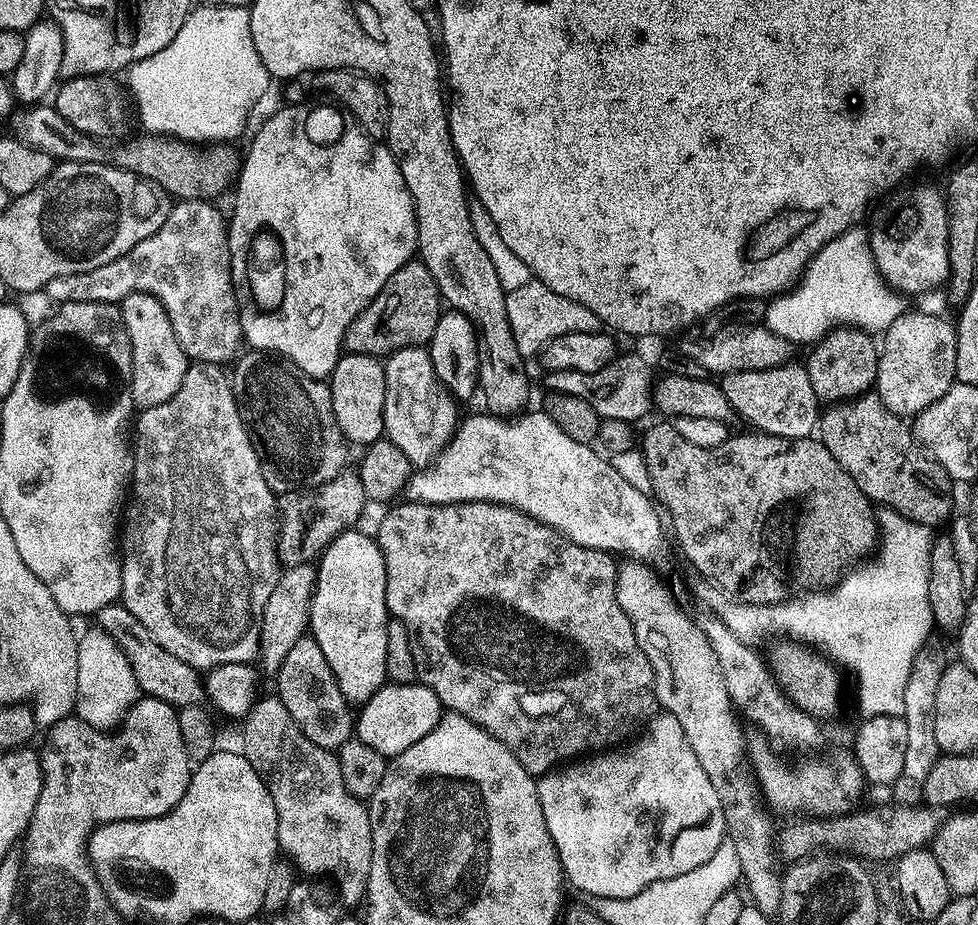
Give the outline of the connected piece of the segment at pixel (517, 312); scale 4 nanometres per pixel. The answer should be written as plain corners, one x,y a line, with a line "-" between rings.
535,278
526,282
526,286
506,293
506,318
510,318
510,330
514,334
514,342
518,342
518,350
525,358
539,357
547,344
554,342
554,338
562,338
562,334
571,332
590,334
601,331
602,328
594,310
586,310
582,302
562,298
562,294
554,294
550,286

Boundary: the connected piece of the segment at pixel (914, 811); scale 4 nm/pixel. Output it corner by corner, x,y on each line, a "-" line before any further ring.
892,802
889,808
884,808
880,816
876,812
854,812
849,814
836,814
831,818
820,818
816,825
812,824
788,824
785,828
781,827
778,832
778,848
783,859
788,862
803,860
815,853
825,844
825,849
831,850
836,854
860,854
865,852
872,860
889,860
895,862
900,859
902,854
910,850
918,850
931,845
935,840
938,830
945,824
946,812
942,808
929,808
927,806
913,806

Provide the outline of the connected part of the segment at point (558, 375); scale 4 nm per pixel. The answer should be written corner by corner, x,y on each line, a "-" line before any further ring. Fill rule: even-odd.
617,355
606,367
597,372
562,370
548,372
544,384
552,394
573,395
582,398
605,420
637,422
652,408
652,385
654,375
640,356

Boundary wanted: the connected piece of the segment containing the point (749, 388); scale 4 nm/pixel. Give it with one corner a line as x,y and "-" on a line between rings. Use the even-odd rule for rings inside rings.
787,362
764,370
731,372
719,385
733,413
755,431
787,440
807,440
817,431
822,401
814,394
814,386
810,386
810,374
803,363

